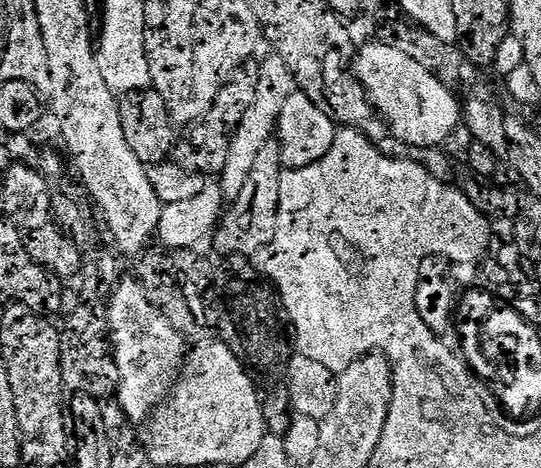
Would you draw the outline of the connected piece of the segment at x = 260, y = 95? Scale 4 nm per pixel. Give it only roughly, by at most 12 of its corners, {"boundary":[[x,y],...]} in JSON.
{"boundary":[[283,56],[261,60],[257,96],[218,183],[235,203],[297,90]]}

